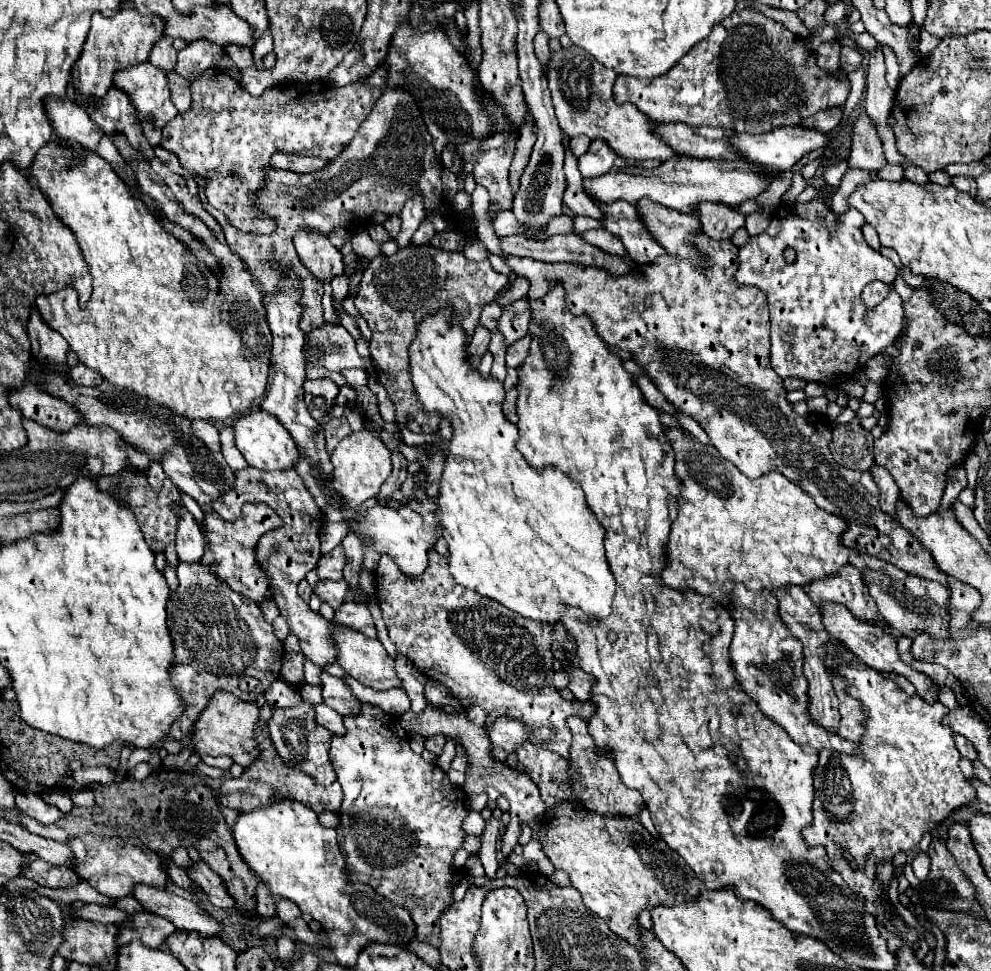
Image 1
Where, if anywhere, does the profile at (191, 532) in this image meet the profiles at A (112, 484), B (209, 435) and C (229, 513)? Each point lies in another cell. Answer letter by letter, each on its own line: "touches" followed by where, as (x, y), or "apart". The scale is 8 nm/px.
A: touches (177, 522)
B: apart
C: apart

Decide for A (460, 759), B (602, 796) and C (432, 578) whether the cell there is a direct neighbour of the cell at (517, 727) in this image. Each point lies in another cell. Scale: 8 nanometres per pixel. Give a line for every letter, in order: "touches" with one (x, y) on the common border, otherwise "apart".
A: apart
B: apart
C: touches (528, 729)

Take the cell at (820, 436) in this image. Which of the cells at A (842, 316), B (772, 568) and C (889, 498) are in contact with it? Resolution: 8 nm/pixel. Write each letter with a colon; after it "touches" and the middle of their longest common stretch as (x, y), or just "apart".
A: touches (768, 312)
B: touches (783, 475)
C: touches (878, 496)

